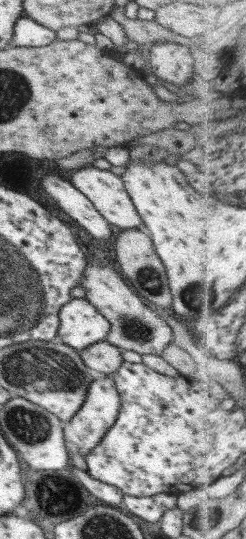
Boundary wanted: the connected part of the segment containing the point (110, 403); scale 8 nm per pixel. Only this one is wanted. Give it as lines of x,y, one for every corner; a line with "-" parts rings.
109,375
90,381
83,403
63,428
63,439
76,445
82,456
87,455
115,422
120,405

